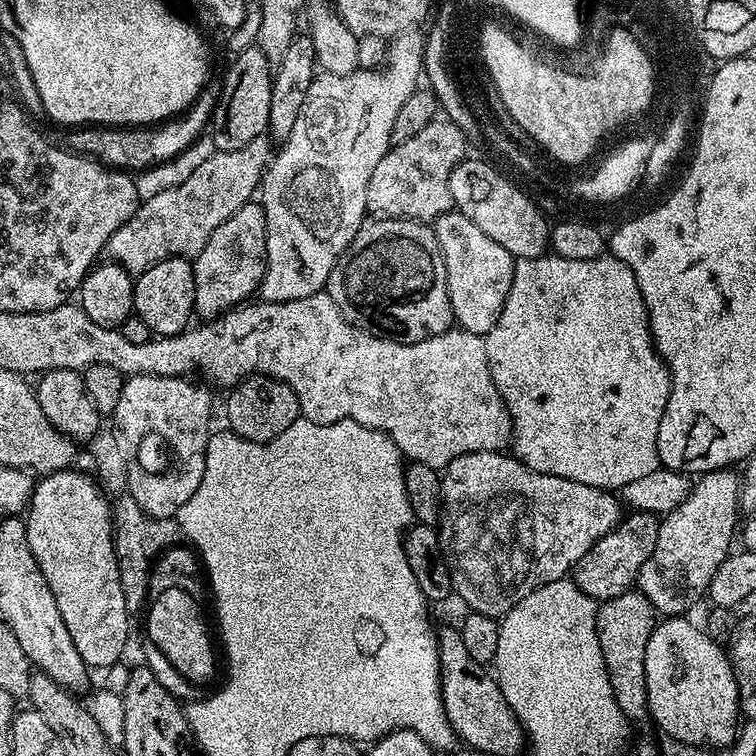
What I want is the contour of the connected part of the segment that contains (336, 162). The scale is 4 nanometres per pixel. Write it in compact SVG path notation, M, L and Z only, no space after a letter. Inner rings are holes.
M409 30L406 32L401 32L399 36L395 37L388 44L388 59L384 61L382 67L377 70L374 68L360 68L357 71L354 71L350 74L346 74L343 76L342 74L332 74L326 71L321 71L317 76L312 79L312 85L310 86L310 90L306 90L306 102L302 102L302 110L298 110L298 122L294 122L294 130L290 130L290 134L282 141L279 145L280 153L273 155L271 157L270 163L264 173L264 179L258 189L258 200L259 203L264 206L264 213L266 214L266 226L268 227L268 265L266 266L266 274L262 278L262 282L260 283L260 291L258 293L259 299L261 301L267 302L269 304L273 304L274 302L286 302L287 300L293 300L294 298L304 298L309 296L310 294L314 294L315 292L325 291L326 285L328 283L328 279L330 278L330 274L334 270L334 266L338 262L338 258L341 254L345 252L346 249L350 246L350 242L356 235L358 234L358 230L363 226L364 221L366 219L366 213L368 212L368 199L366 198L366 190L370 190L370 174L374 174L374 166L378 166L378 162L382 162L382 158L385 154L387 154L390 145L393 143L394 137L392 137L392 131L396 128L396 119L400 116L400 111L404 108L404 103L407 102L408 99L412 96L412 91L416 88L416 83L419 80L422 80L422 73L425 71L424 69L424 48L425 48L425 37L420 34L419 31Z

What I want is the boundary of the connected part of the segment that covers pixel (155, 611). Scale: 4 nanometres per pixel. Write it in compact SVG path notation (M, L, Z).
M166 590L152 596L146 608L146 636L168 659L168 664L180 676L188 680L208 680L216 672L216 652L212 649L212 636L203 620L201 601L186 590Z

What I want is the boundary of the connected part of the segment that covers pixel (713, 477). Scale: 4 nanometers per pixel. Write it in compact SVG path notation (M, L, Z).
M735 471L703 473L693 483L692 491L682 506L660 520L654 554L646 558L638 581L638 591L651 602L657 613L668 618L687 613L687 608L707 593L714 570L722 566L734 548L732 535L738 532L736 516L741 515L739 489L740 477Z

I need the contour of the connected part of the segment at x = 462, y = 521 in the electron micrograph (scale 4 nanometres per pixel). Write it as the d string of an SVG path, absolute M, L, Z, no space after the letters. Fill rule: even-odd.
M503 451L467 452L454 458L454 462L450 462L442 472L442 511L438 517L438 531L442 556L449 569L455 570L457 573L460 571L468 579L468 584L457 583L455 585L455 595L460 595L473 612L502 618L515 604L522 602L522 598L526 598L526 594L538 590L538 586L546 586L555 580L565 579L580 561L582 554L586 554L586 550L590 550L590 546L594 546L594 542L598 542L603 536L610 534L610 530L620 523L622 504L617 497L616 501L612 496L615 495L603 488L582 486L582 482L570 482L570 478L558 478L554 474L542 474L538 470L530 470L530 466L526 466L515 456L505 454Z

